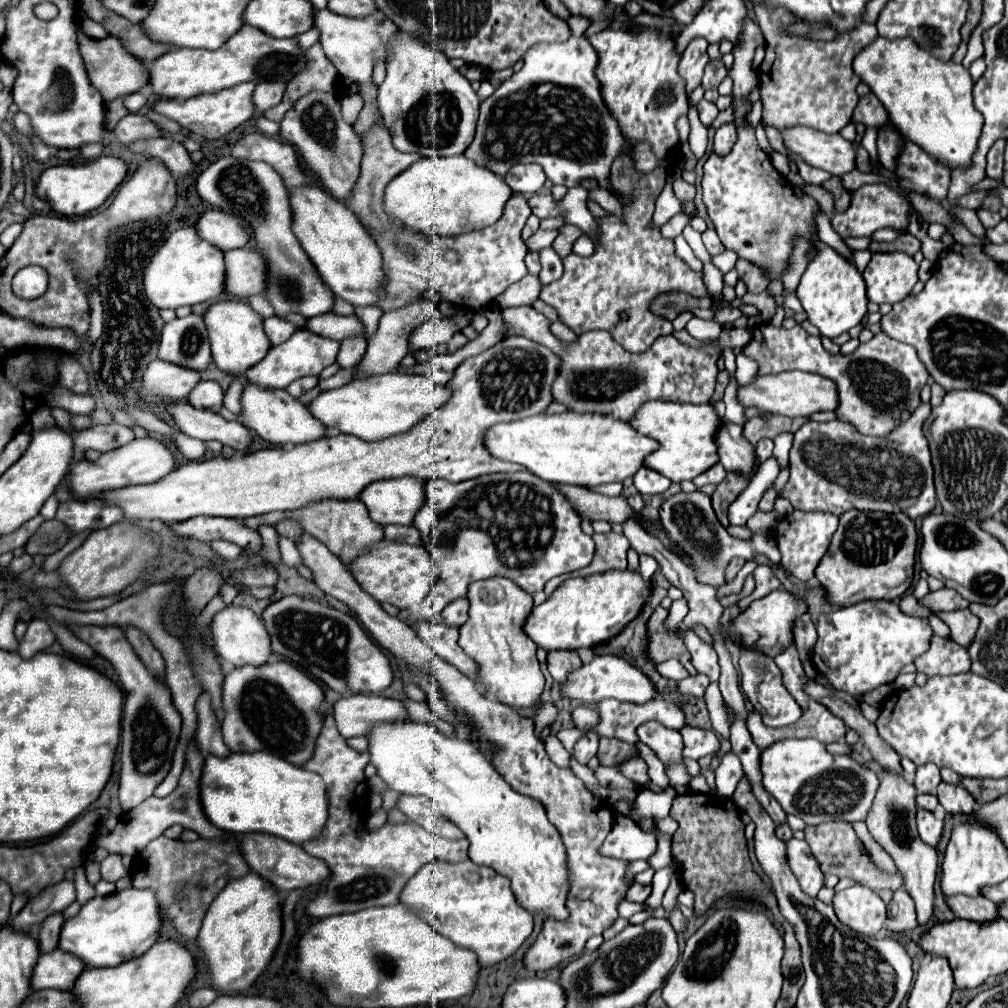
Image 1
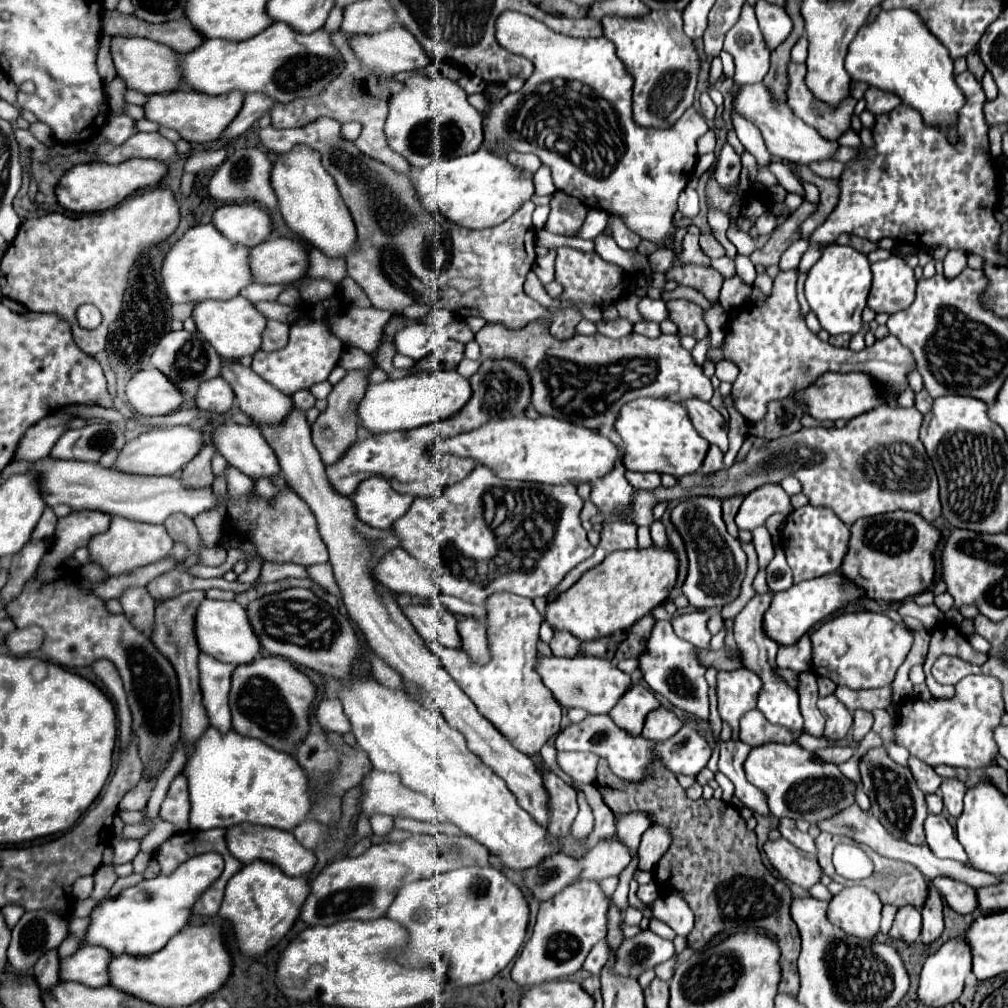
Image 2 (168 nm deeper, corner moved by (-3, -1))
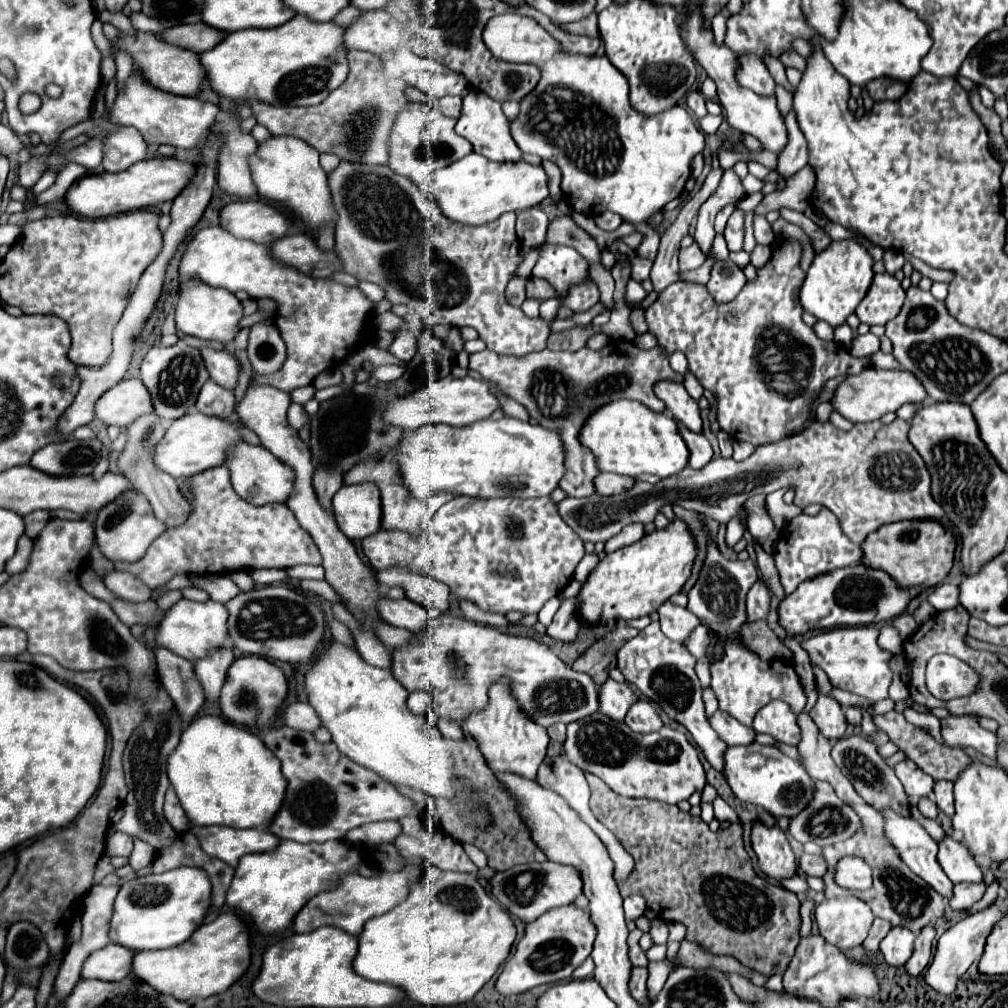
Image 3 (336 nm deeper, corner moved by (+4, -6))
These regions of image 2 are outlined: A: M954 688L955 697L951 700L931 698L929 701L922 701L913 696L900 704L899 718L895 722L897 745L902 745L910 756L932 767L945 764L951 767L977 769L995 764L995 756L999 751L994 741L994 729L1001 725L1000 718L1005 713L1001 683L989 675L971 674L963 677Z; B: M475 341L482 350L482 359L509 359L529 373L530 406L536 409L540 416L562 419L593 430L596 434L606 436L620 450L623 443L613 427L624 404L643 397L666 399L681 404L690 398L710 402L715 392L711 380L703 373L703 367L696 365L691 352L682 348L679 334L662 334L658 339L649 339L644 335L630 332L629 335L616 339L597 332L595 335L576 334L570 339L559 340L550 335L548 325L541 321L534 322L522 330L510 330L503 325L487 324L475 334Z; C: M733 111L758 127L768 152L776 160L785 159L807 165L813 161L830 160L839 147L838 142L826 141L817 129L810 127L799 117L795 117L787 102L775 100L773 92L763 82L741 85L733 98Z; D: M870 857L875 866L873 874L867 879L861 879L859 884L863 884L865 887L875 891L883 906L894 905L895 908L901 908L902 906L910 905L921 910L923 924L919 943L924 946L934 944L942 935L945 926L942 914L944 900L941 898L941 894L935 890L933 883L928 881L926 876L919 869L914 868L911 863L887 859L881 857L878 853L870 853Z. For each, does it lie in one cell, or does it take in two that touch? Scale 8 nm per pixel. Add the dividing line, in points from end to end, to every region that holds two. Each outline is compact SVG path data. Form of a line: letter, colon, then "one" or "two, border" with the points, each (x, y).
A: one
B: one
C: one
D: two, border (928, 881), (926, 883), (928, 891), (921, 910)

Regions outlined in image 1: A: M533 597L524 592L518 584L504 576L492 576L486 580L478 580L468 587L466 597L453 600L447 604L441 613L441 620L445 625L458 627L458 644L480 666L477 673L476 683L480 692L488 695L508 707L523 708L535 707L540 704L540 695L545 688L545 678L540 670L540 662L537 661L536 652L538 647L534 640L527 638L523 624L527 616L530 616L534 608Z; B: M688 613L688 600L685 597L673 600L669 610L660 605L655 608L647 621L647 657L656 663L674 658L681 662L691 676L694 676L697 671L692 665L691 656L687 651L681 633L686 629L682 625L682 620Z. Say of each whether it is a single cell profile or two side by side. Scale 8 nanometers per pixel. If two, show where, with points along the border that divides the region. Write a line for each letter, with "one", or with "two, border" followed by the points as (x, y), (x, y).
A: two, border (467, 597), (469, 605), (467, 618), (457, 626)
B: two, border (669, 610), (665, 625), (668, 628), (681, 625)

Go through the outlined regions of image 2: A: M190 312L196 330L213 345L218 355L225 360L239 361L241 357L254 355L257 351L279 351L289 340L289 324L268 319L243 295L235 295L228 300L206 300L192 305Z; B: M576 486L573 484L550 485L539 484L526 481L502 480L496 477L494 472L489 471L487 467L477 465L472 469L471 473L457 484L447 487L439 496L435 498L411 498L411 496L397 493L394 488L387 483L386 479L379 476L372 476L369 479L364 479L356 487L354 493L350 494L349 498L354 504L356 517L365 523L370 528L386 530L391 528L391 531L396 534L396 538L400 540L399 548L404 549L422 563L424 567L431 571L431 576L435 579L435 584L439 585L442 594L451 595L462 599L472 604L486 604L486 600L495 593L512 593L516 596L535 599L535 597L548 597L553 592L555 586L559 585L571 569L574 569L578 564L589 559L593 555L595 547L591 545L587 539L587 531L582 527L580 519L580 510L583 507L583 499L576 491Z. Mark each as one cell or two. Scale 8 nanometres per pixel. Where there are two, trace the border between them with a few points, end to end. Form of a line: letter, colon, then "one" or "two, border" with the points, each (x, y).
A: two, border (267, 320), (261, 332), (261, 349)
B: two, border (415, 498), (404, 513), (391, 527)

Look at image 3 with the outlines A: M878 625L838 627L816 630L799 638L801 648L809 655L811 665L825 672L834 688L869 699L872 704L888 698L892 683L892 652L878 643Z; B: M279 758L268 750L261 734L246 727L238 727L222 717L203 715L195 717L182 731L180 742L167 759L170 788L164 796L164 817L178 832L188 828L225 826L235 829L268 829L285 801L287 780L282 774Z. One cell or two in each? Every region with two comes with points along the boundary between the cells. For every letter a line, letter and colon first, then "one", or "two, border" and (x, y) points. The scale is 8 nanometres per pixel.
A: one
B: two, border (170, 787), (176, 793), (189, 827)

